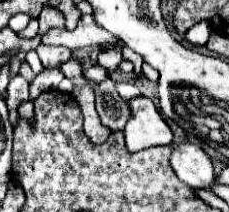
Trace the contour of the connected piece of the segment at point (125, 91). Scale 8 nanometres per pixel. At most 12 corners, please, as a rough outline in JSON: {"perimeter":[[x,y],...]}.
{"perimeter":[[120,83],[116,91],[125,100],[140,96],[139,87]]}

